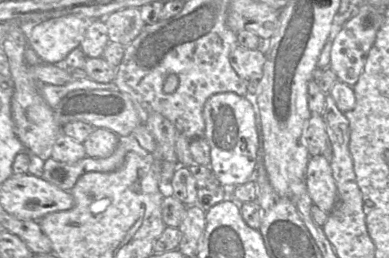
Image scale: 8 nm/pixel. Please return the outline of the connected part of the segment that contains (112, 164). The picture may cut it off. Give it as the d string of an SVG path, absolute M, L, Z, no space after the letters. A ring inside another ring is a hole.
M130 135L119 137L118 144L109 157L95 158L85 157L73 163L66 163L48 158L44 161L42 179L57 186L58 188L70 191L77 180L88 172L114 172L119 170L129 151L150 159L150 153L140 146L137 140Z

